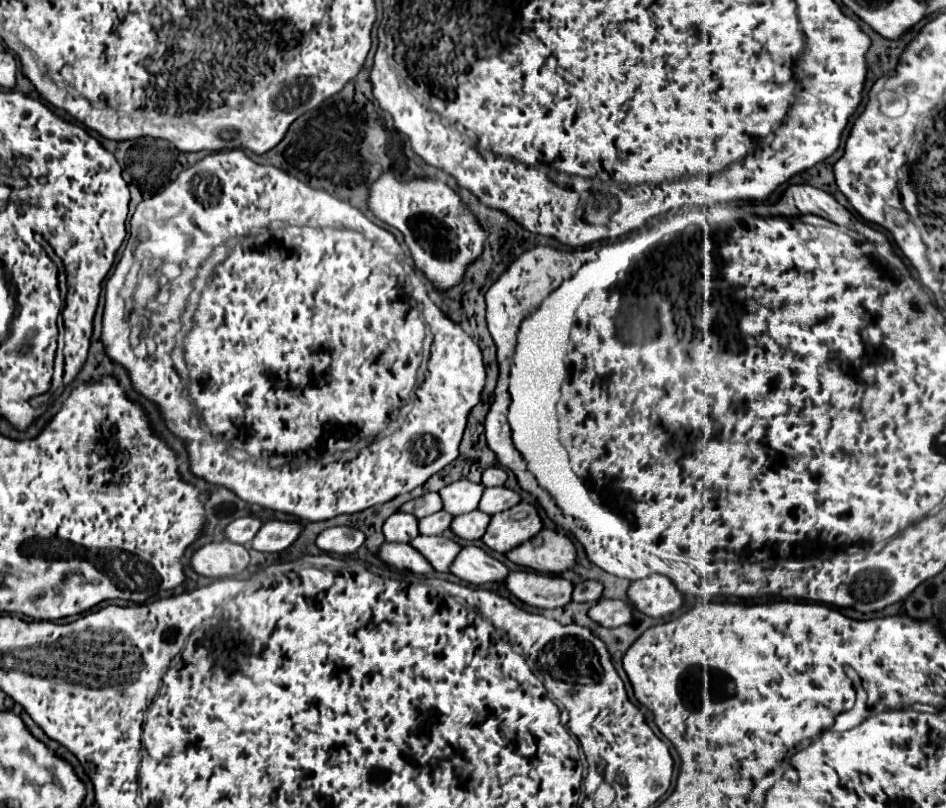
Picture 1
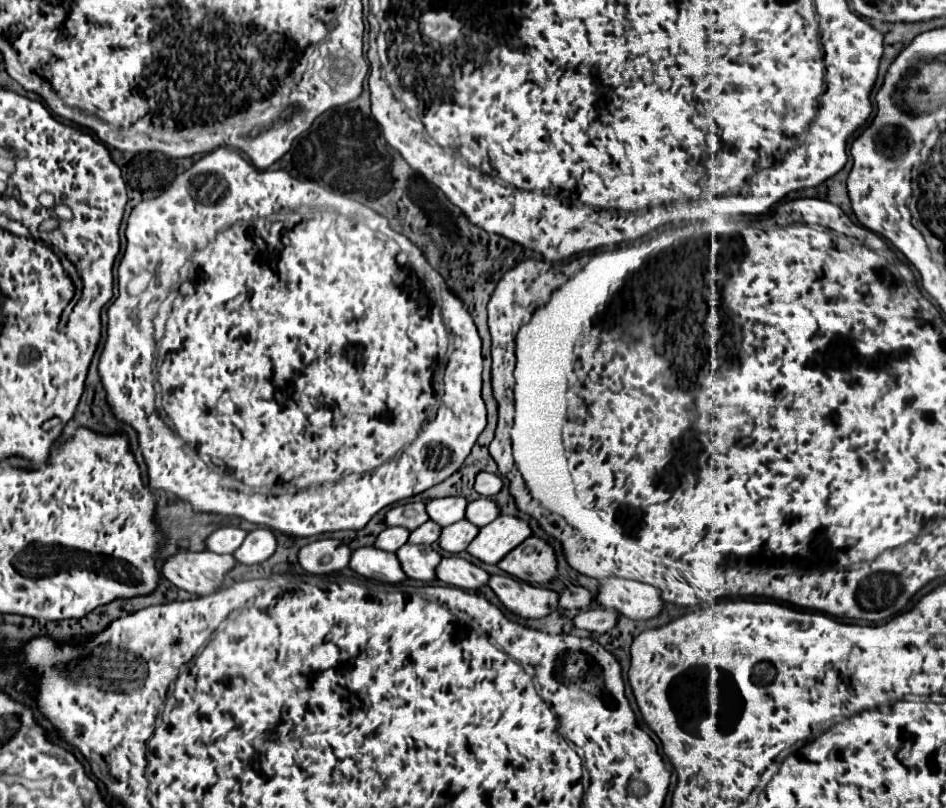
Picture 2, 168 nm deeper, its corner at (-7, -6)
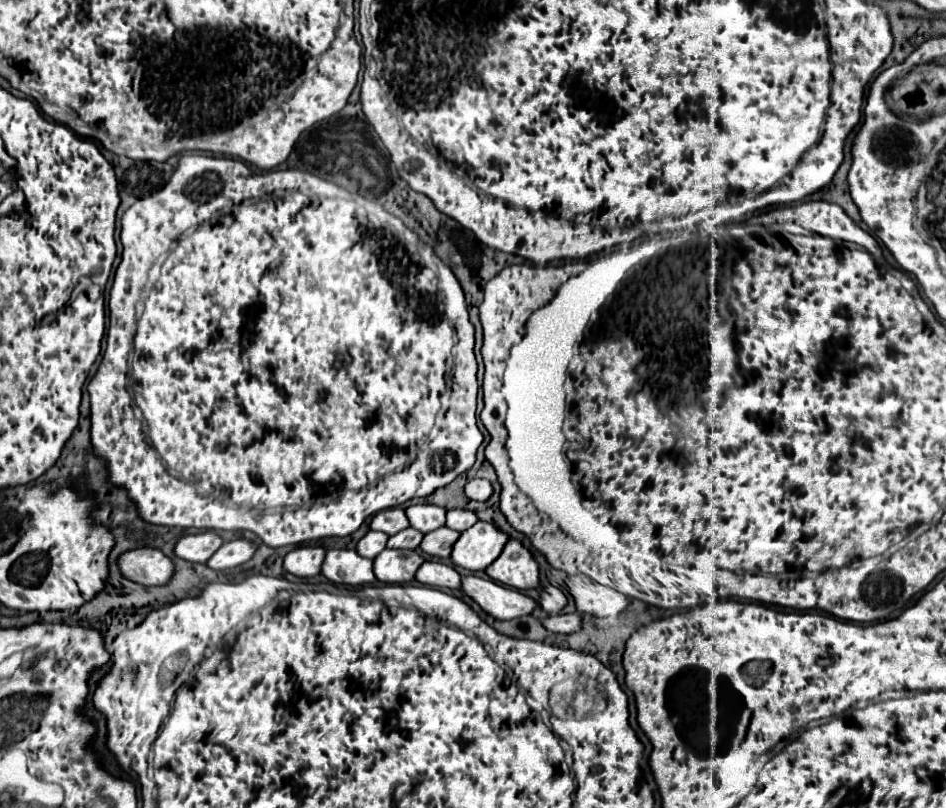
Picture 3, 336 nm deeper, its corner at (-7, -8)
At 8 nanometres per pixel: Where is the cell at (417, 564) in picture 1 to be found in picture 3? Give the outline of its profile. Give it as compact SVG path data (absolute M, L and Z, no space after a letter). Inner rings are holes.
M327 550L321 564L321 574L333 584L375 584L375 576L371 576L371 560L355 554L355 550Z

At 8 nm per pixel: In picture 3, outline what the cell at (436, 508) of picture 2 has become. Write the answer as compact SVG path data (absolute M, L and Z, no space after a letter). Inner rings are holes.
M415 504L415 506L405 508L405 516L409 520L409 526L423 532L423 534L441 528L445 512L447 512L445 508L439 508L433 504Z

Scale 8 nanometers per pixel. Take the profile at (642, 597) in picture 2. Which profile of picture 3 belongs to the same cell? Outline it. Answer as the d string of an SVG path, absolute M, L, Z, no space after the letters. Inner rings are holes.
M567 576L565 586L575 600L575 606L581 614L591 616L611 616L627 608L627 596L615 592L607 586L595 584L587 576Z

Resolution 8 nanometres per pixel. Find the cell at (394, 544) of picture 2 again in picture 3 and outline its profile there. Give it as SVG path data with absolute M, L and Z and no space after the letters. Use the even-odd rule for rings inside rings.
M367 532L355 546L355 552L361 554L363 558L375 558L375 554L379 554L381 550L385 550L387 544L387 534L383 532Z

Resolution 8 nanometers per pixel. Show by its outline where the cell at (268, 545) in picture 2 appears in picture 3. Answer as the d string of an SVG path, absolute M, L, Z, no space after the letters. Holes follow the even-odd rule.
M239 538L233 542L225 542L205 564L211 570L227 570L247 562L253 554L255 554L255 546L249 540Z

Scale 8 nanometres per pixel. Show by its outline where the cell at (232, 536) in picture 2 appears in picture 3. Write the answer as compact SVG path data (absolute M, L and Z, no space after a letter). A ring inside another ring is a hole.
M203 532L203 534L189 534L181 536L177 544L173 546L173 554L177 558L183 558L187 562L207 562L211 554L223 544L223 540L215 532Z

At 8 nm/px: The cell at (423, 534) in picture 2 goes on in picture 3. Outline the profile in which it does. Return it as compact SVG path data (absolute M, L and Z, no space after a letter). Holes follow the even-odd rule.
M405 528L405 530L397 532L395 536L389 536L387 548L395 548L395 550L415 550L421 538L423 538L423 534L419 530Z

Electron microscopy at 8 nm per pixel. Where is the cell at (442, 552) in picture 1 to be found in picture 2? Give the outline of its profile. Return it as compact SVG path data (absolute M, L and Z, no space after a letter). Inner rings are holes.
M405 544L397 552L403 570L407 572L409 578L423 580L423 582L433 582L437 580L437 566L443 560L443 556L433 548L433 546L421 546L421 544Z

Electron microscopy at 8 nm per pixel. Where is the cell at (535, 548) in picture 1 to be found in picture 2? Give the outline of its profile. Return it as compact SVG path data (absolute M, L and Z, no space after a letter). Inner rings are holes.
M537 536L527 538L497 566L507 574L531 584L549 584L557 578L557 554L551 544Z

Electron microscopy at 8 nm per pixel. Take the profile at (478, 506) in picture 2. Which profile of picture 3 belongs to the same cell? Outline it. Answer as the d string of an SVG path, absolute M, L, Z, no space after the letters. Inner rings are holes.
M449 510L445 526L451 528L451 530L463 532L469 526L473 526L475 522L477 522L477 518L475 518L475 514L471 514L471 510Z

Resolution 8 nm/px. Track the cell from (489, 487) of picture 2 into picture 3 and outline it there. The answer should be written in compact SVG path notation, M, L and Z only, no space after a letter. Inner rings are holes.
M473 478L465 484L465 496L469 500L487 500L491 496L491 484L481 478Z

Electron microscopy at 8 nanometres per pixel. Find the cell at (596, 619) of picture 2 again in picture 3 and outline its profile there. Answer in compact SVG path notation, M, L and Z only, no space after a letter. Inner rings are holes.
M551 614L543 620L539 620L543 628L555 634L571 634L577 628L581 628L581 616L579 614Z

